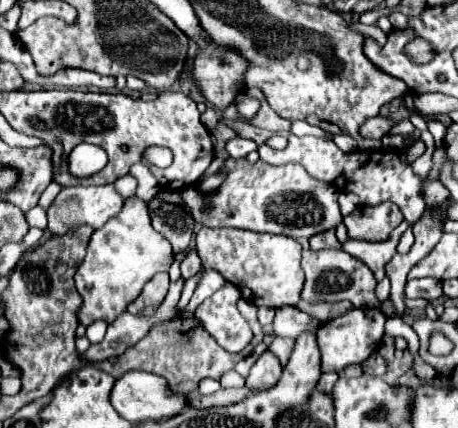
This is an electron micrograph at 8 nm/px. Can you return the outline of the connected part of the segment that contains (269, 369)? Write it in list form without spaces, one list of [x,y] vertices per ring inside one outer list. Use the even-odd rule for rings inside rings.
[[[264,351],[260,359],[252,365],[250,375],[246,377],[246,385],[262,391],[262,389],[268,389],[270,385],[276,385],[280,375],[282,375],[282,367],[278,357],[272,351]]]

